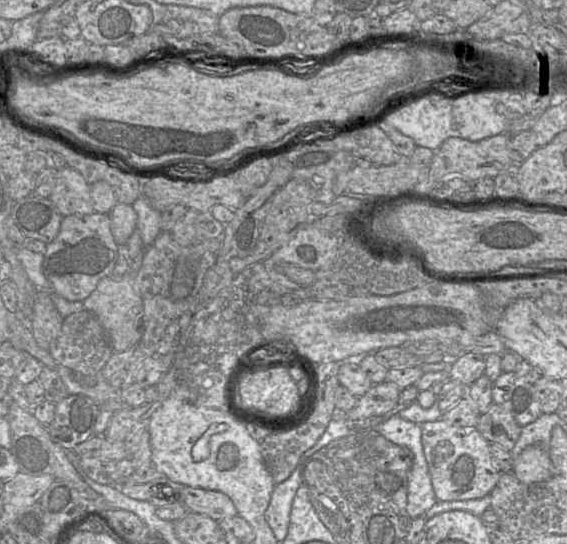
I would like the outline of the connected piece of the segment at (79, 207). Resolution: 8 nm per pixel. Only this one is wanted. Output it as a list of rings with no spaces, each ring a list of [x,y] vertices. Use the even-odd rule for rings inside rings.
[[[69,166],[57,170],[56,185],[49,199],[60,214],[63,217],[93,214],[90,184],[82,174]]]

